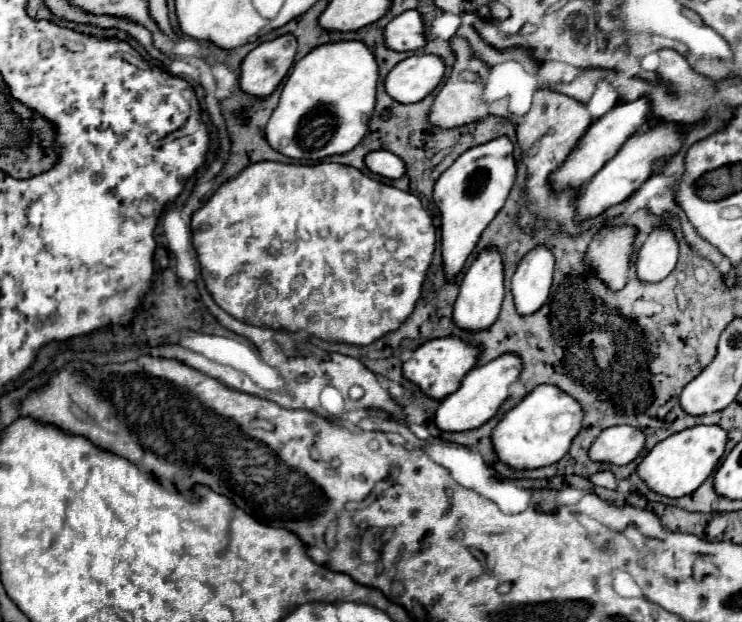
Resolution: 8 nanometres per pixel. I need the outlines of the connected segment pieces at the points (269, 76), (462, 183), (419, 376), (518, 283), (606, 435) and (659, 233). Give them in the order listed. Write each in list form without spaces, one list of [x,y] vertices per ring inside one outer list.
[[[286,34],[256,46],[240,64],[240,90],[266,100],[288,74],[296,54],[296,38]]]
[[[496,138],[492,142],[466,150],[456,162],[436,180],[432,200],[440,210],[440,242],[444,260],[444,278],[452,282],[462,270],[466,258],[472,254],[482,230],[490,224],[496,212],[504,206],[508,192],[514,184],[514,144],[508,138]]]
[[[436,338],[414,350],[412,358],[402,364],[402,376],[414,382],[428,398],[442,400],[452,394],[460,386],[460,380],[476,366],[478,354],[478,348],[466,344],[460,338]]]
[[[546,248],[528,252],[512,276],[514,306],[520,316],[530,316],[548,300],[554,272],[554,256]]]
[[[616,426],[606,428],[600,436],[592,442],[588,450],[588,458],[592,462],[606,462],[624,466],[632,462],[644,448],[644,434],[632,426]]]
[[[668,228],[654,230],[638,252],[634,274],[638,280],[656,284],[664,280],[676,266],[678,244]]]

